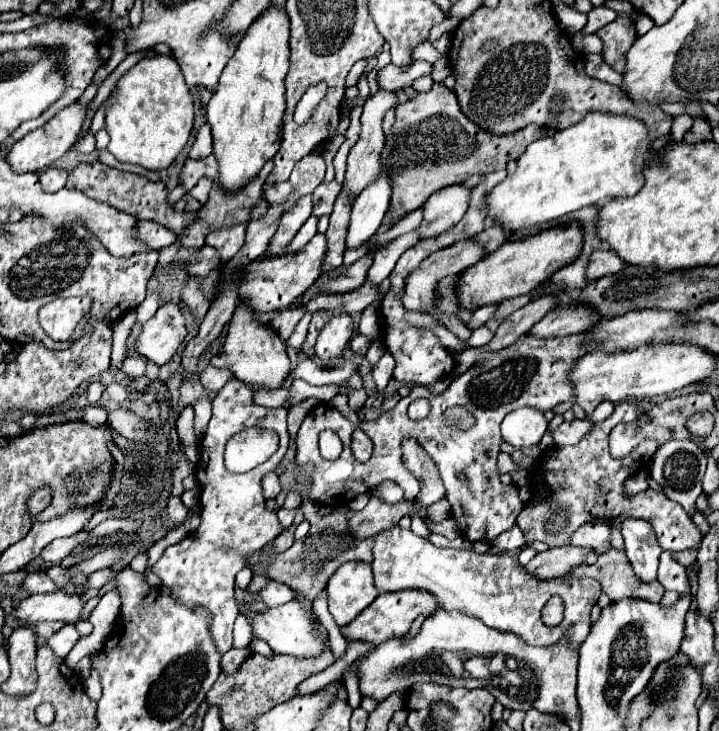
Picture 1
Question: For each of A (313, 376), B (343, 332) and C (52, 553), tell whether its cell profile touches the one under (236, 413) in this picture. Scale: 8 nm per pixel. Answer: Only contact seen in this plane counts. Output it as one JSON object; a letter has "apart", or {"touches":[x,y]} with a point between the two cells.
{"A":"apart","B":"apart","C":"apart"}

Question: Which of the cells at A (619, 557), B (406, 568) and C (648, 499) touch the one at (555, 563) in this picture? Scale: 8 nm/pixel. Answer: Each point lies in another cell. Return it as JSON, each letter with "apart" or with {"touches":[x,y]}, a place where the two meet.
{"A":{"touches":[575,566]},"B":{"touches":[541,578]},"C":{"touches":[559,546]}}

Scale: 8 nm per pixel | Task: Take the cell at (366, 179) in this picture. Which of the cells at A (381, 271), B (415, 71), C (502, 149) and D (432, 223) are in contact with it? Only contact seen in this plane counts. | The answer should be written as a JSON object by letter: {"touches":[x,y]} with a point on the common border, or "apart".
{"A":"apart","B":{"touches":[387,90]},"C":{"touches":[380,152]},"D":"apart"}

